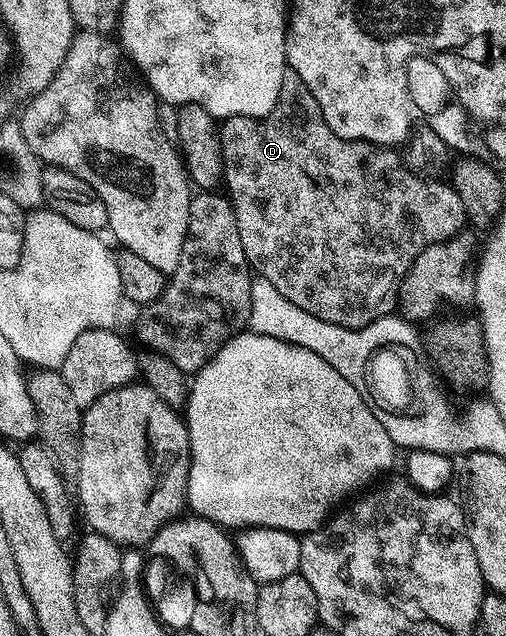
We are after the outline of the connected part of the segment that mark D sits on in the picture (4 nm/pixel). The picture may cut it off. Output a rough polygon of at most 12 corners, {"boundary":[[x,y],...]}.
{"boundary":[[285,68],[223,118],[249,266],[361,329],[396,261],[465,228],[451,184],[334,135]]}

